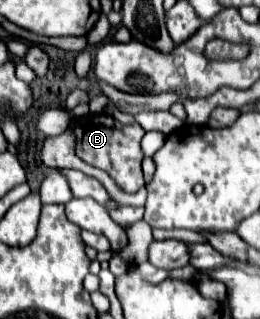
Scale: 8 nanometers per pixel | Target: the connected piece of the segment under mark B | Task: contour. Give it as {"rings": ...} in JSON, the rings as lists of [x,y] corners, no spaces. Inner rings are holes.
{"rings":[[[106,113],[86,115],[86,117],[74,121],[74,133],[76,133],[76,155],[82,161],[108,171],[110,177],[126,193],[136,193],[140,187],[144,187],[144,177],[142,177],[142,167],[140,167],[144,153],[142,153],[140,141],[146,131],[138,123],[122,125]]]}

